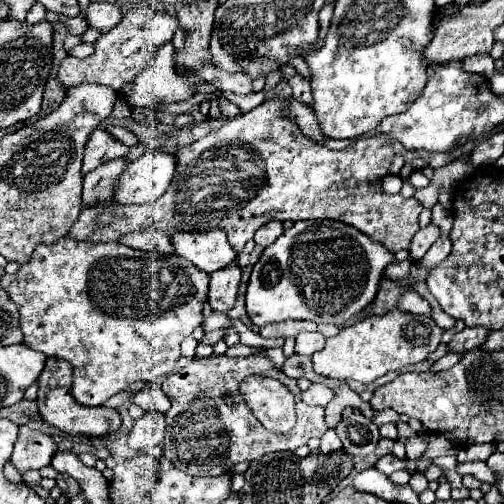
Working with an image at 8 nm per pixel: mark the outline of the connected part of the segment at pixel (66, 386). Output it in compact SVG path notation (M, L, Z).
M47 359L43 373L37 379L39 391L37 391L37 405L41 417L49 423L61 429L69 435L87 435L87 437L105 437L115 433L121 427L121 415L117 409L109 407L83 407L79 405L71 395L71 381L73 381L73 369L65 361Z

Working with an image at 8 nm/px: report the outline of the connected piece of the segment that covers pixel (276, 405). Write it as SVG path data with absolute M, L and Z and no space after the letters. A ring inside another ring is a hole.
M259 375L247 377L239 393L253 415L273 433L289 433L297 421L293 393L275 379L263 379Z

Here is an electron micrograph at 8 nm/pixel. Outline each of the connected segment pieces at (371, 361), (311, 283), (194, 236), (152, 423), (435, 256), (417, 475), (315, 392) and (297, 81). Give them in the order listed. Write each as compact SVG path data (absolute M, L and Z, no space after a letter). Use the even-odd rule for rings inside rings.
M391 309L385 315L371 315L357 321L349 329L341 329L335 337L327 339L327 345L315 353L313 367L315 373L335 379L355 379L359 383L371 383L389 371L403 369L425 361L441 343L443 329L435 325L431 317L413 315L401 309Z
M297 221L293 227L285 229L281 237L265 247L263 255L251 271L247 285L247 313L253 325L263 327L267 323L277 323L285 319L307 319L315 323L333 323L343 325L351 315L365 309L379 289L379 279L385 267L393 263L393 255L359 229L339 223L339 221Z
M223 229L211 231L175 231L169 235L175 253L205 273L227 267L237 259L237 253L231 249Z
M145 411L129 431L129 445L137 451L145 451L147 447L161 445L163 437L165 437L165 415Z
M439 237L433 245L431 245L431 249L425 253L425 257L419 261L419 265L423 265L423 267L435 267L435 265L439 265L441 261L445 261L447 259L447 255L451 253L451 239L449 237Z
M415 471L413 475L411 475L411 481L409 481L409 487L415 491L415 493L421 493L423 489L427 489L427 477L421 473L421 471Z
M311 385L307 391L303 391L303 401L309 403L309 405L321 405L321 407L327 407L329 401L333 399L333 391L327 389L325 385Z
M295 73L287 83L289 83L289 87L291 87L291 91L293 91L295 97L299 97L303 103L311 105L311 87L307 85L307 79L303 75Z

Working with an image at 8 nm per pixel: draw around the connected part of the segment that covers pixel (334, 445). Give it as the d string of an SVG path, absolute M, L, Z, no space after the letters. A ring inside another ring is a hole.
M327 429L327 433L321 437L321 453L331 453L335 449L341 449L341 439L337 437L335 429Z

